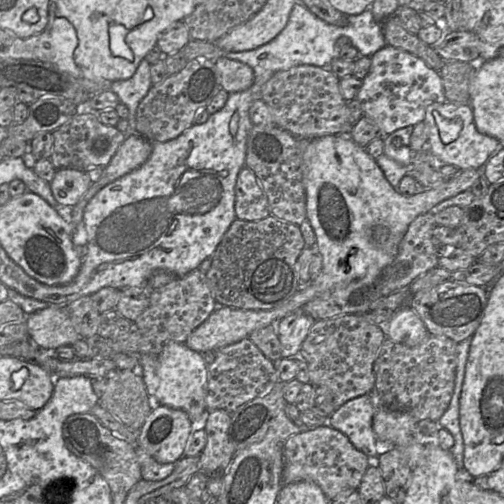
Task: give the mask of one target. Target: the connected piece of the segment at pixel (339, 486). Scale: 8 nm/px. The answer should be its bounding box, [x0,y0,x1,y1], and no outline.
[282,425,369,500]

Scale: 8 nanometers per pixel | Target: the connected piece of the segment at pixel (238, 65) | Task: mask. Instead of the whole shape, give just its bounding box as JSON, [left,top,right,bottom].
[215,57,254,94]

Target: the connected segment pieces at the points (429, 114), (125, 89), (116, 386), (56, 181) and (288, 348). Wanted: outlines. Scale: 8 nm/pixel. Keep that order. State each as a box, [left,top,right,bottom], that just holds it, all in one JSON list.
[[424,104,503,170],[112,59,151,136],[99,370,152,430],[50,168,91,206],[276,311,315,358]]

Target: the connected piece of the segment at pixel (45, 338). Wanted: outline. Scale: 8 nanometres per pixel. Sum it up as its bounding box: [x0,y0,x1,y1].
[25,307,82,350]

